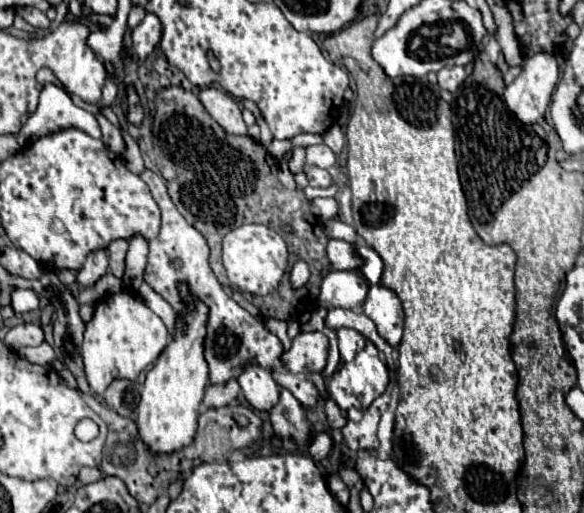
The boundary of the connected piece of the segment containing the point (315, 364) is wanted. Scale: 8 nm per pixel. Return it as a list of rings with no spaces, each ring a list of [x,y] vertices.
[[[300,332],[292,348],[282,354],[290,372],[324,372],[328,362],[328,338],[322,332]]]

